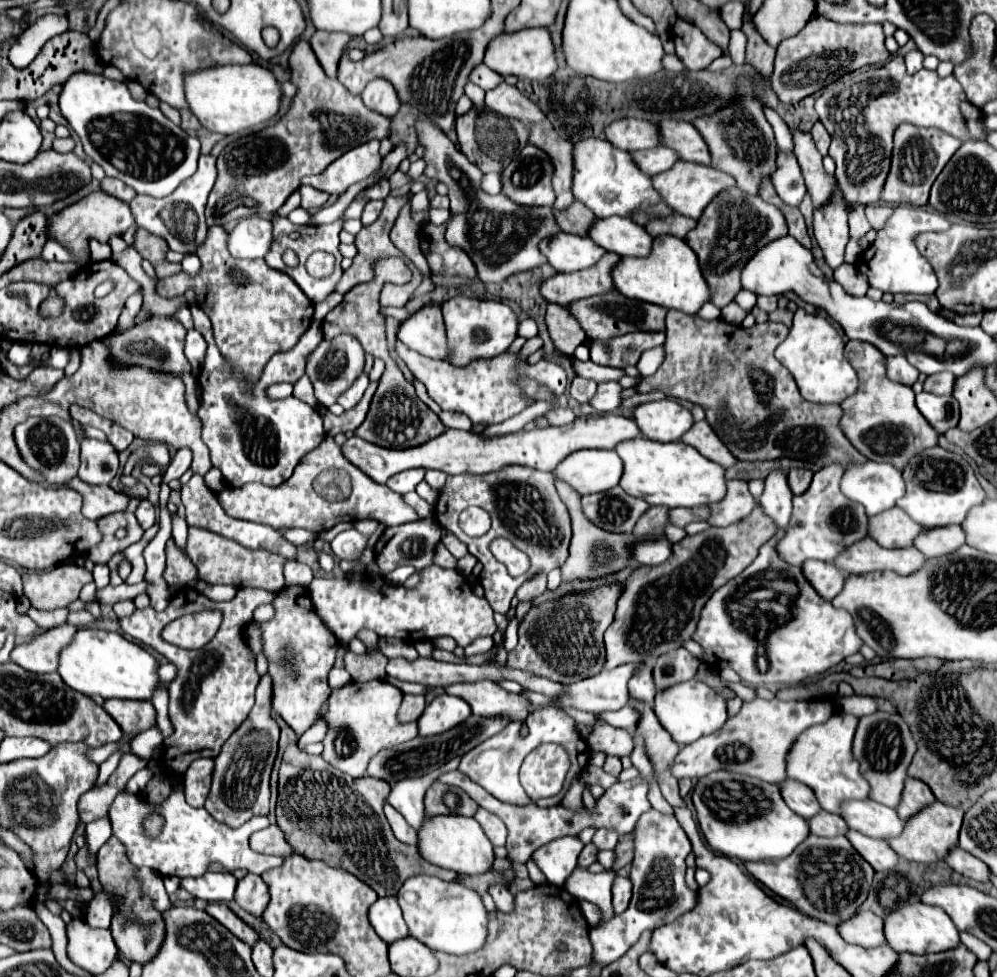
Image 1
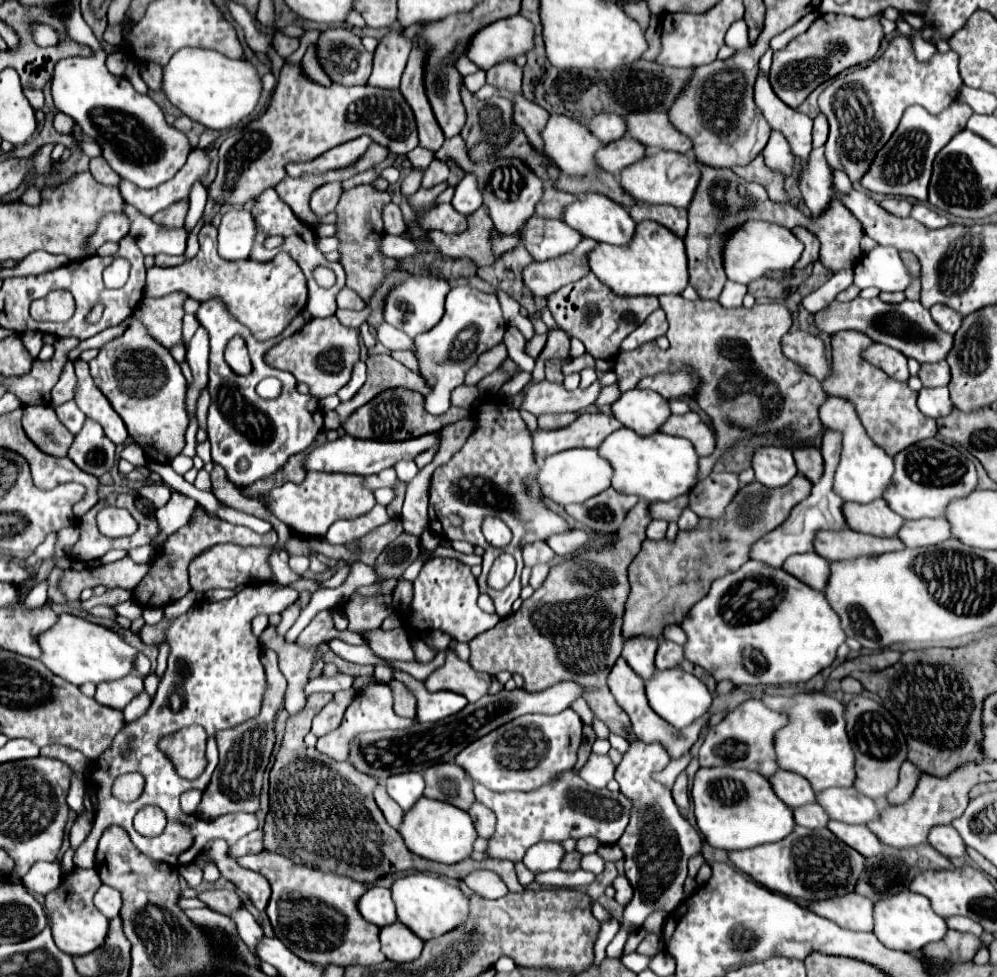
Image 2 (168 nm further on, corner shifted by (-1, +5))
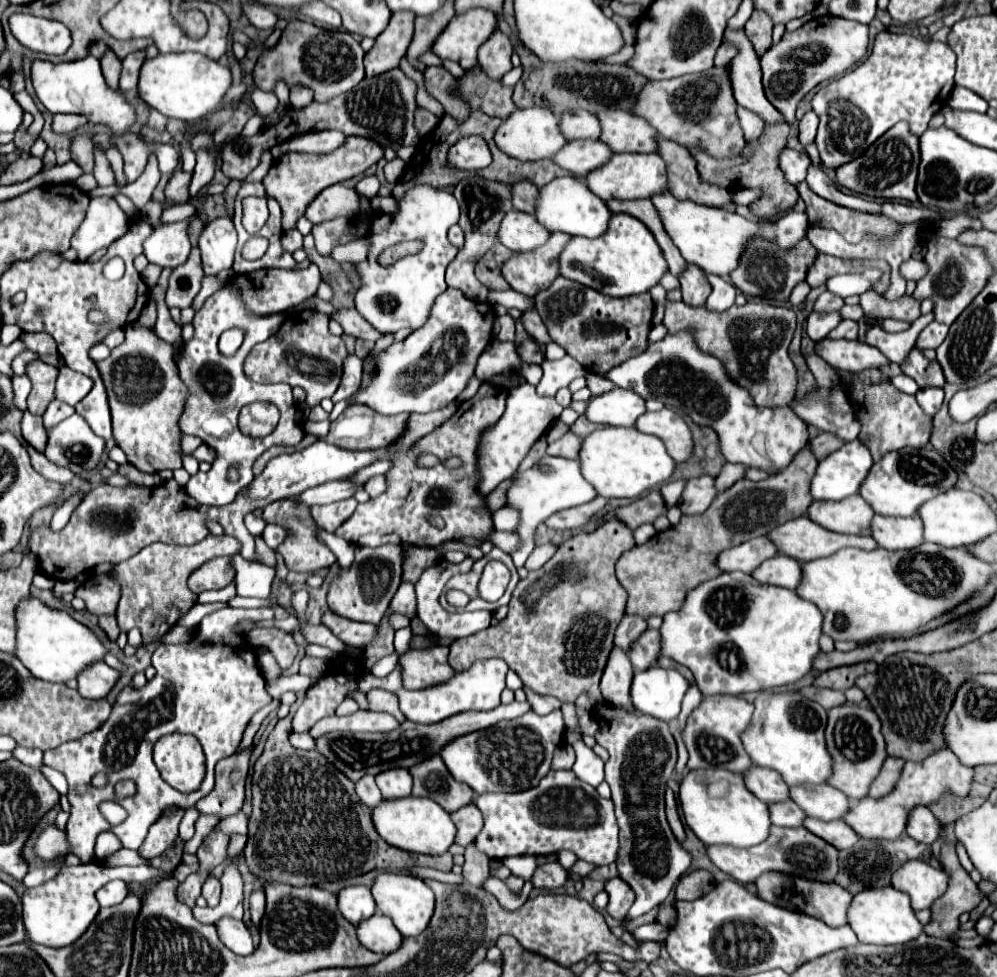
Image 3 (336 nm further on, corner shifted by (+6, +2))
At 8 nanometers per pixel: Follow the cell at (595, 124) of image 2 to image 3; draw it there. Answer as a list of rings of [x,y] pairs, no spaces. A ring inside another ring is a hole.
[[[570,111],[560,117],[560,129],[568,141],[572,139],[600,139],[600,121],[590,111]]]

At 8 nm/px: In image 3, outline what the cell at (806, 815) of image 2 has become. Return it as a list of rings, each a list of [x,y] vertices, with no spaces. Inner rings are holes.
[[[786,801],[786,803],[772,803],[770,805],[770,819],[774,825],[782,825],[782,827],[802,827],[804,825],[804,811],[792,803],[792,801]]]

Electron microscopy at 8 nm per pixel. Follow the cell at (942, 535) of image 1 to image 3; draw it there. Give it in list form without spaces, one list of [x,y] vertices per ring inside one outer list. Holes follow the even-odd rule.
[[[882,517],[872,519],[872,537],[888,551],[914,549],[924,543],[924,523],[918,517]]]

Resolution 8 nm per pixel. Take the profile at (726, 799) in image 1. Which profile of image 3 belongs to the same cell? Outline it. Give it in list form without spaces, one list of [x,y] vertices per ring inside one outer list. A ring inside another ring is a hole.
[[[724,769],[690,771],[680,783],[678,799],[688,827],[706,847],[732,845],[744,849],[762,843],[770,835],[772,823],[768,817],[768,805],[748,791],[742,775]]]

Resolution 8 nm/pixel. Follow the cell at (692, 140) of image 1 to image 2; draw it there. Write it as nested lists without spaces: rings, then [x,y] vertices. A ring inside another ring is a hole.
[[[637,112],[637,114],[629,114],[629,116],[625,116],[625,124],[627,124],[627,136],[635,138],[637,142],[641,142],[647,148],[653,148],[653,150],[673,150],[673,152],[689,152],[691,150],[691,140],[687,136],[683,136],[681,132],[677,132],[669,124],[667,114],[663,114],[663,112]]]

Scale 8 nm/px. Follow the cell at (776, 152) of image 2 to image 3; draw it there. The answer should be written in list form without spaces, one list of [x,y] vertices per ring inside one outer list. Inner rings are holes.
[[[738,107],[738,117],[740,117],[740,125],[744,129],[744,137],[748,141],[756,141],[764,131],[764,121],[744,107]]]

